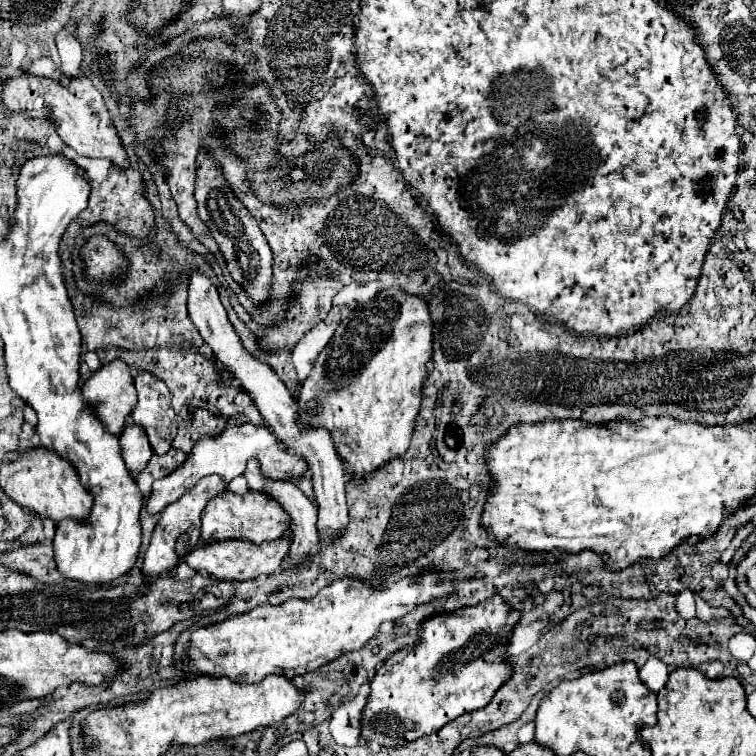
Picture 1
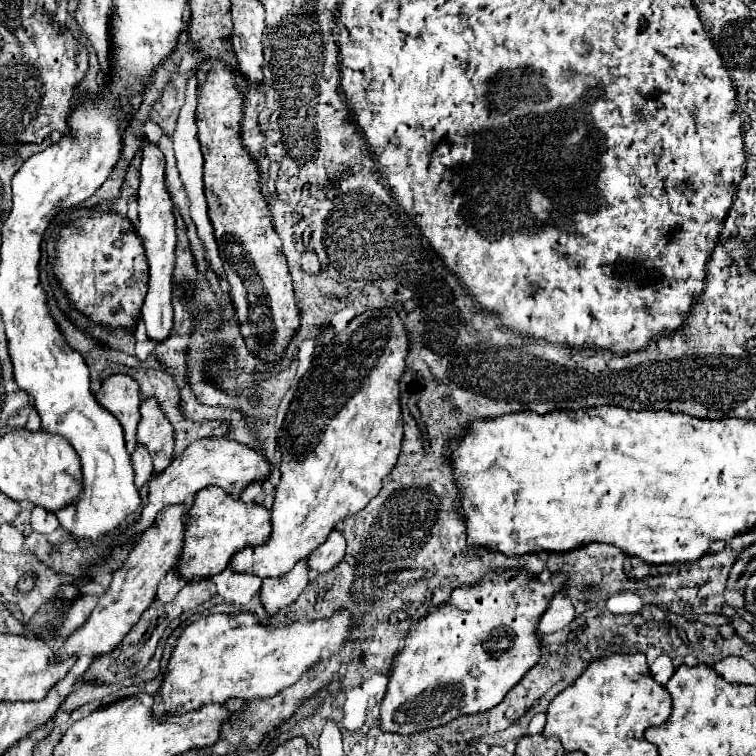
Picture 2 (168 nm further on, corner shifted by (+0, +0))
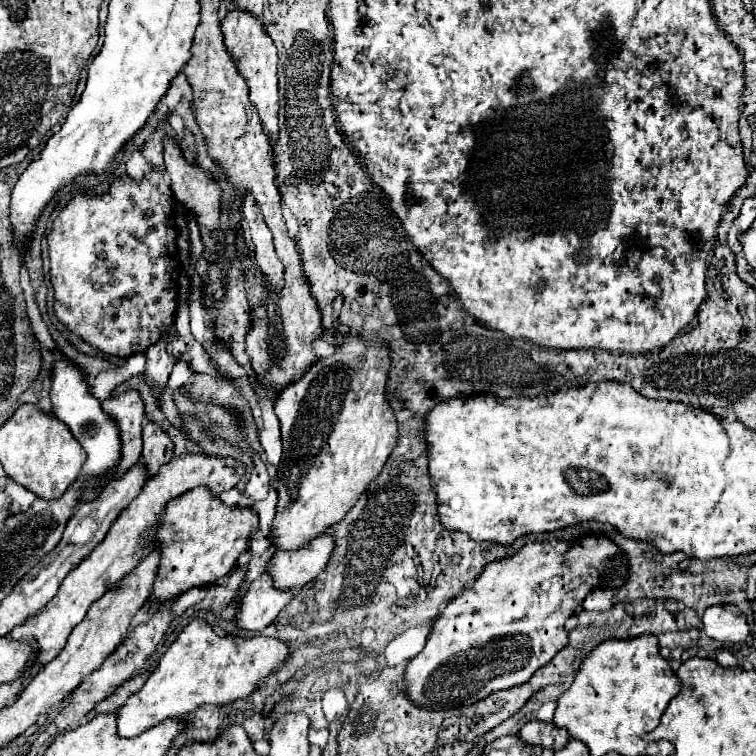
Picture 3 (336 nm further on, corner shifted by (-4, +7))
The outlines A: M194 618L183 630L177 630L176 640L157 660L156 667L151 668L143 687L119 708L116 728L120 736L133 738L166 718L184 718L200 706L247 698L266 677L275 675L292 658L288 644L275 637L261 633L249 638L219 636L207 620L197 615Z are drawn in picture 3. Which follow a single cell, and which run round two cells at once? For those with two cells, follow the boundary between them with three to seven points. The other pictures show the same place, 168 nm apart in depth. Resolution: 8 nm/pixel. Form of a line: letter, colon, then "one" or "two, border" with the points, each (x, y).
A: one

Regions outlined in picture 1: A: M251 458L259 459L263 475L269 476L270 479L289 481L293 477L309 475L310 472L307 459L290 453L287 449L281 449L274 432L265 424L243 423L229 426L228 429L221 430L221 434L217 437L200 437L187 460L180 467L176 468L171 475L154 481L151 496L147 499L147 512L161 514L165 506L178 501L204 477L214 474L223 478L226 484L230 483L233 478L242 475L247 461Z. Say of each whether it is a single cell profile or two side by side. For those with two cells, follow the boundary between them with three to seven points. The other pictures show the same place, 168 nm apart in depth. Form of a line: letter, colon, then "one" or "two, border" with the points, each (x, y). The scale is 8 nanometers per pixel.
A: one

